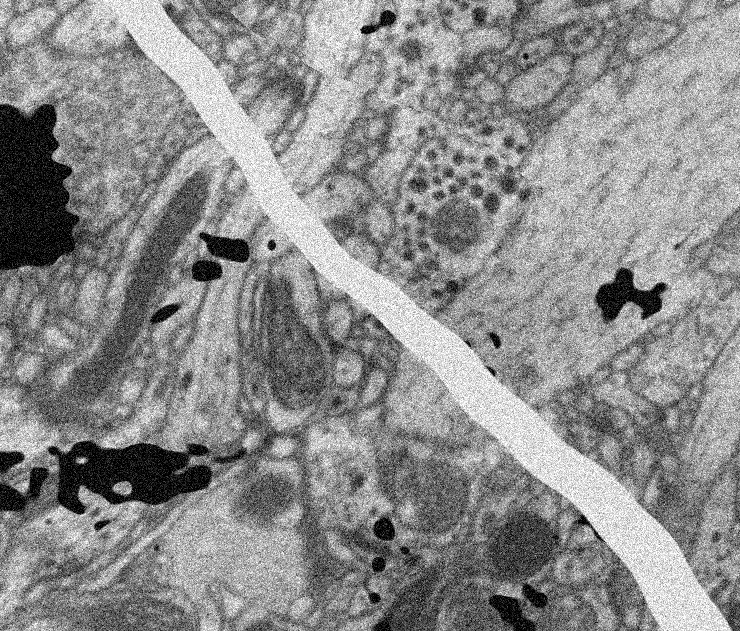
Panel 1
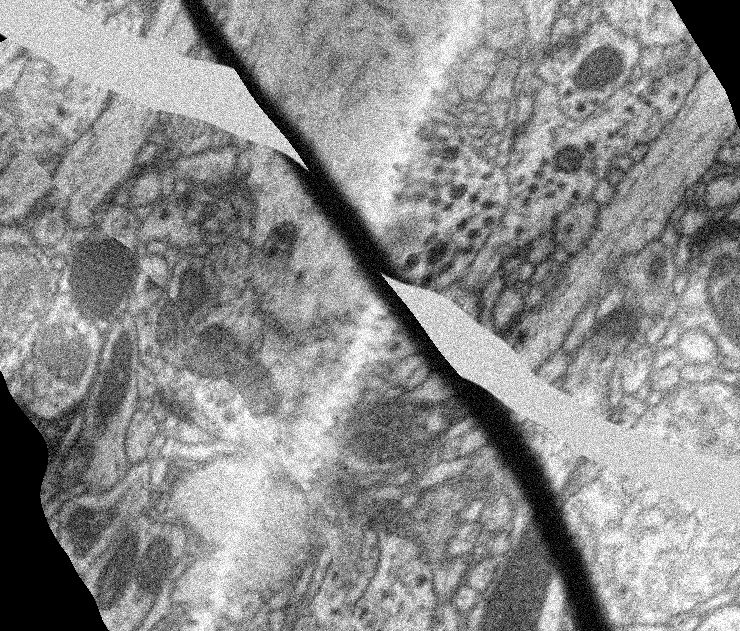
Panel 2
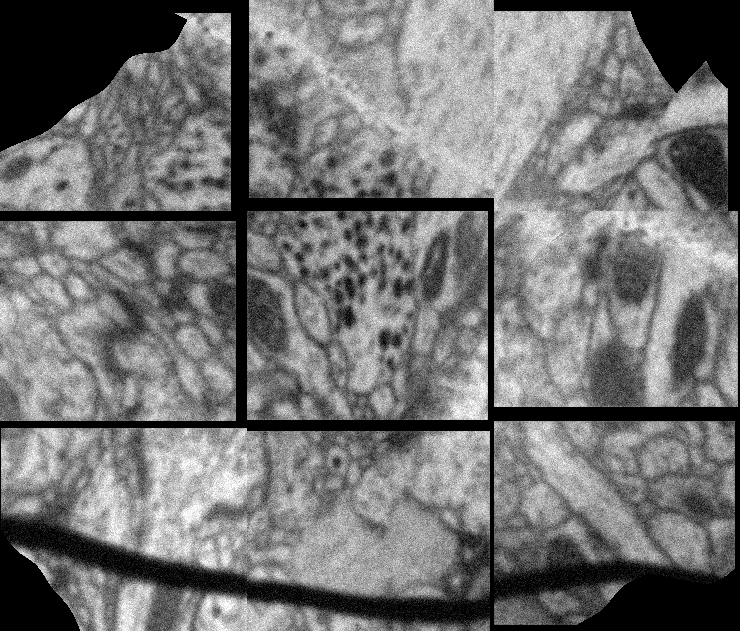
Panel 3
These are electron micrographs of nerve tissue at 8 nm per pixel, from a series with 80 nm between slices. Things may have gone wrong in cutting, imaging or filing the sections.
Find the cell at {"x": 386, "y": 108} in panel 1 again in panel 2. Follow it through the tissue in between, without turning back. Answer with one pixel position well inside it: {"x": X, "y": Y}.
{"x": 574, "y": 225}

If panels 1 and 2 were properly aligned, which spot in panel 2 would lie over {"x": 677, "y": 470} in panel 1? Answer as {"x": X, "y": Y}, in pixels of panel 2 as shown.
{"x": 103, "y": 183}

